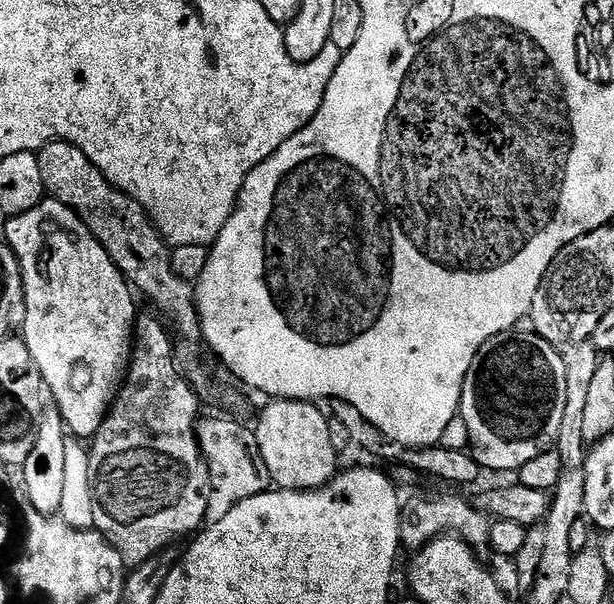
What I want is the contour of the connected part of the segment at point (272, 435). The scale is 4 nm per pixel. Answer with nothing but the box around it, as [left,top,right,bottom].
[253,399,340,491]

